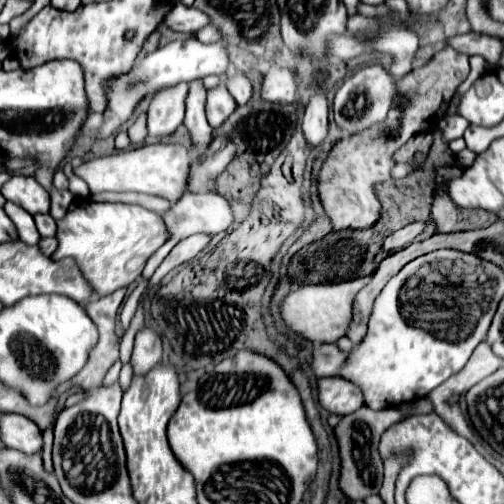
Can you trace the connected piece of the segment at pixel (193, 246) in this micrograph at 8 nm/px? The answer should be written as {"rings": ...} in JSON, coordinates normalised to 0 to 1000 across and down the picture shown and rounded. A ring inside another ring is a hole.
{"rings":[[[391,464],[391,468],[379,468],[379,472],[359,476],[359,480],[335,500],[335,508],[331,508],[331,512],[323,516],[323,524],[312,532],[312,540],[304,544],[300,567],[312,567],[312,563],[319,560],[319,552],[323,552],[331,540],[339,540],[343,532],[351,532],[351,528],[383,516],[387,508],[395,508],[395,504],[411,492],[415,476],[419,476],[419,472],[407,468],[407,464]]]}

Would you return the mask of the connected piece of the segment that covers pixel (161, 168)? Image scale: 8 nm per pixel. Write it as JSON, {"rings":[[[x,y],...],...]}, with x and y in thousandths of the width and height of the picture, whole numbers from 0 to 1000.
{"rings":[[[300,286],[256,294],[248,302],[232,302],[208,313],[188,313],[181,321],[165,321],[149,333],[149,345],[165,353],[181,381],[284,381],[300,389],[327,393],[335,401],[351,401],[363,385],[371,385],[375,365],[375,333],[379,306],[359,286]]]}

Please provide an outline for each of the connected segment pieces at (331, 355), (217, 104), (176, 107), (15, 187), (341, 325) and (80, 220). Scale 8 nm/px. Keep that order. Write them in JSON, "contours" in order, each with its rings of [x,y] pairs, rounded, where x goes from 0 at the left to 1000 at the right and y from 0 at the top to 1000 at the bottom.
{"contours":[[[[637,683],[621,694],[621,734],[629,750],[673,746],[677,730],[688,718],[688,702],[677,698],[665,683]]],[[[442,163],[411,183],[411,242],[419,246],[419,254],[438,254],[438,246],[466,222],[466,214],[466,198],[458,194]]],[[[359,163],[355,171],[319,179],[319,187],[304,190],[292,222],[292,262],[300,274],[335,270],[359,250],[371,183],[375,167]]],[[[30,345],[22,361],[14,361],[2,385],[50,413],[58,425],[97,425],[97,381],[69,357],[54,349]]],[[[736,548],[673,560],[673,563],[629,563],[629,567],[601,567],[589,579],[577,579],[562,603],[558,619],[573,651],[617,679],[669,679],[681,671],[692,655],[692,643],[700,635],[700,603],[708,579],[728,567]]],[[[149,393],[125,440],[113,440],[113,476],[117,488],[101,512],[149,512],[153,528],[181,560],[192,587],[204,587],[268,560],[280,548],[300,504],[335,476],[335,456],[319,425],[284,409]]]]}

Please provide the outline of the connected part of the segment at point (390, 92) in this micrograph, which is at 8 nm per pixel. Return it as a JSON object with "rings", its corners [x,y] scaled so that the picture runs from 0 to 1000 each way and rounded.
{"rings":[[[756,127],[724,131],[708,139],[696,155],[688,155],[681,171],[665,183],[665,198],[661,198],[665,242],[685,266],[692,270],[712,266],[736,254],[744,242],[760,242],[768,234],[768,222],[776,218],[784,190],[788,190],[788,155],[780,155],[772,139],[760,135]]]}

